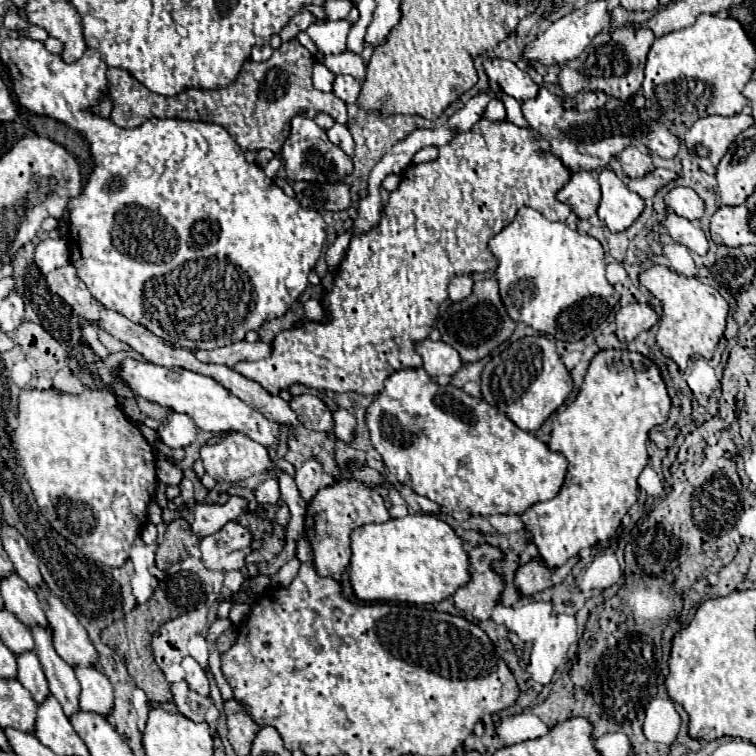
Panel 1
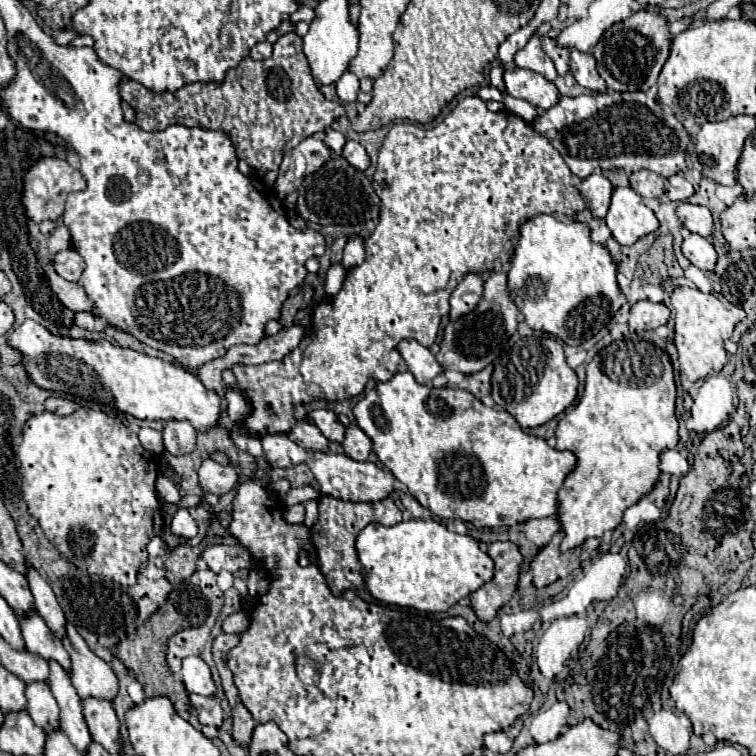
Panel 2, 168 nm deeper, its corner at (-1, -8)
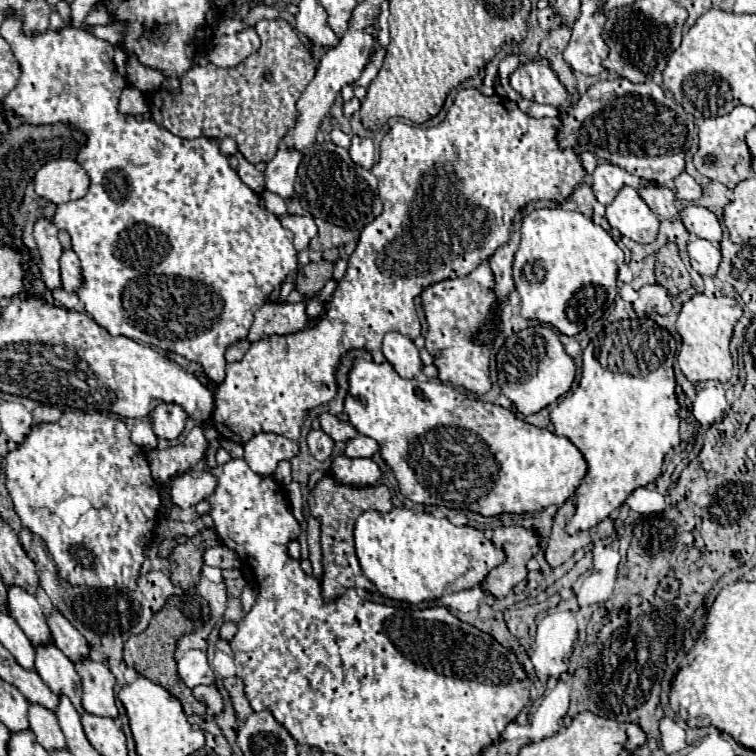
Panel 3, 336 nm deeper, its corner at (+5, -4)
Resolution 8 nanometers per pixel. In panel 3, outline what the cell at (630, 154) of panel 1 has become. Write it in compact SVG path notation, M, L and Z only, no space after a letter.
M650 182L646 188L640 188L638 194L650 206L650 210L654 214L658 214L660 218L674 220L674 216L678 214L676 206L674 206L676 196L674 196L674 190L672 188L666 188L666 186L660 186L656 182Z

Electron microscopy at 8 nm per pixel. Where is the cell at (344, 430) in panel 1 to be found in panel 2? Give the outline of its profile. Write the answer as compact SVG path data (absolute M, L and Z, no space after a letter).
M358 426L346 428L346 438L342 446L352 460L368 460L368 454L372 452L372 440Z

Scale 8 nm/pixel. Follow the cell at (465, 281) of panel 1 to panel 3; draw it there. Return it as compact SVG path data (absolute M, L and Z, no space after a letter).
M482 262L468 276L454 278L454 280L442 280L438 284L428 286L422 292L422 304L424 304L426 322L428 322L426 348L428 348L428 352L432 352L436 356L434 364L440 370L438 378L444 384L464 388L478 396L490 390L488 356L490 356L492 342L486 346L474 346L470 342L470 336L478 330L500 324L498 316L496 316L496 296L494 296L492 288L494 288L492 270L490 270L488 262Z

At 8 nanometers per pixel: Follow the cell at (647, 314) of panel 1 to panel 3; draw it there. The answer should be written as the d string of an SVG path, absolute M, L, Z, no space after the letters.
M652 284L638 290L638 300L632 306L638 318L642 318L642 316L654 316L654 314L668 314L672 308L672 302L662 286Z

